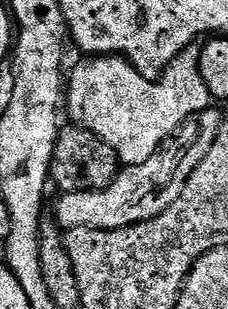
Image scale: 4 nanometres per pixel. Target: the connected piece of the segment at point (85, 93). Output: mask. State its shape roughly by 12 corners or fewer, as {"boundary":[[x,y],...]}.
{"boundary":[[200,47],[156,80],[93,54],[67,76],[72,123],[122,165],[205,111]]}

